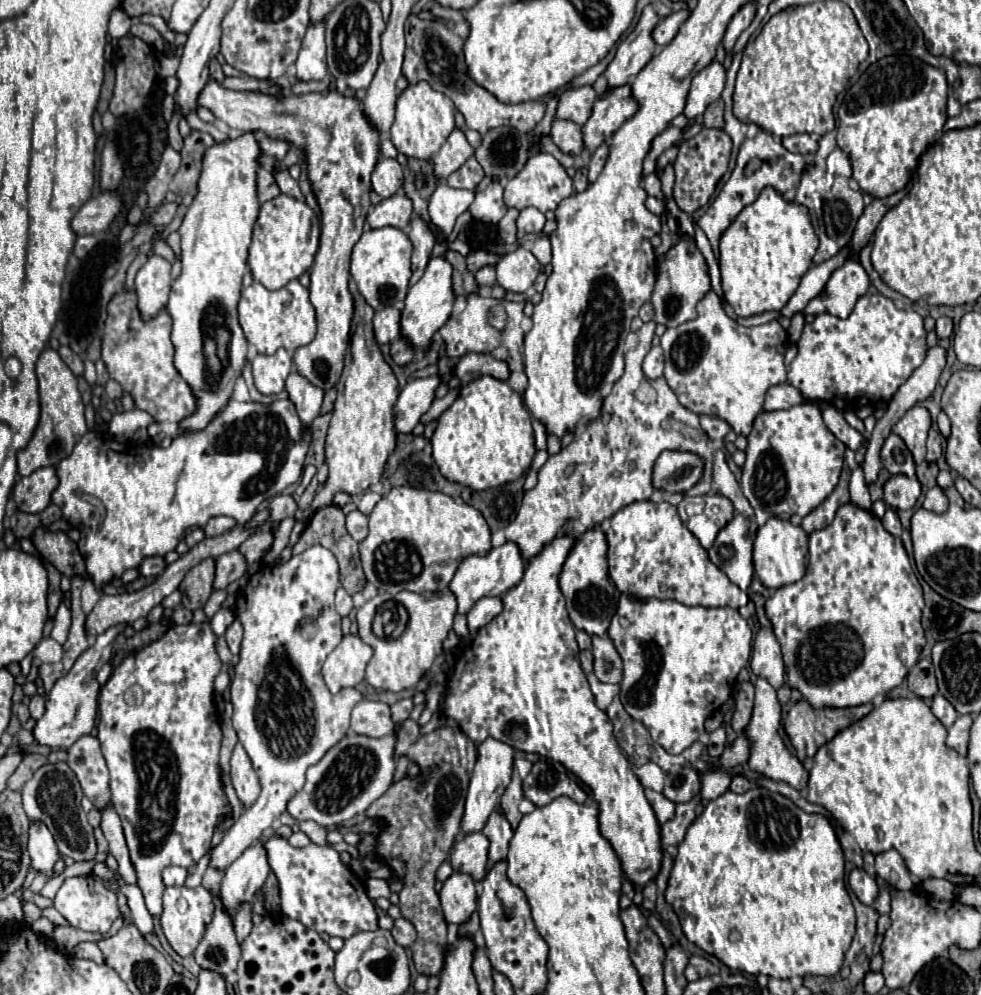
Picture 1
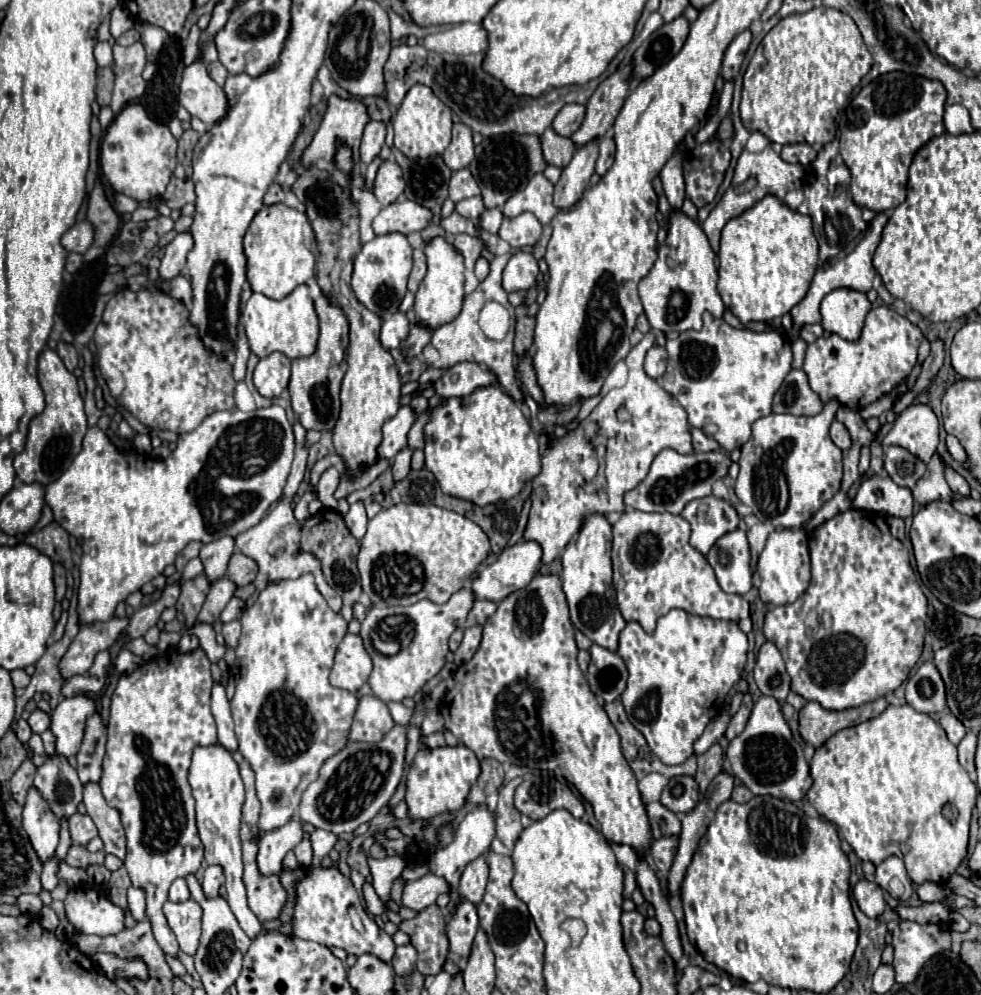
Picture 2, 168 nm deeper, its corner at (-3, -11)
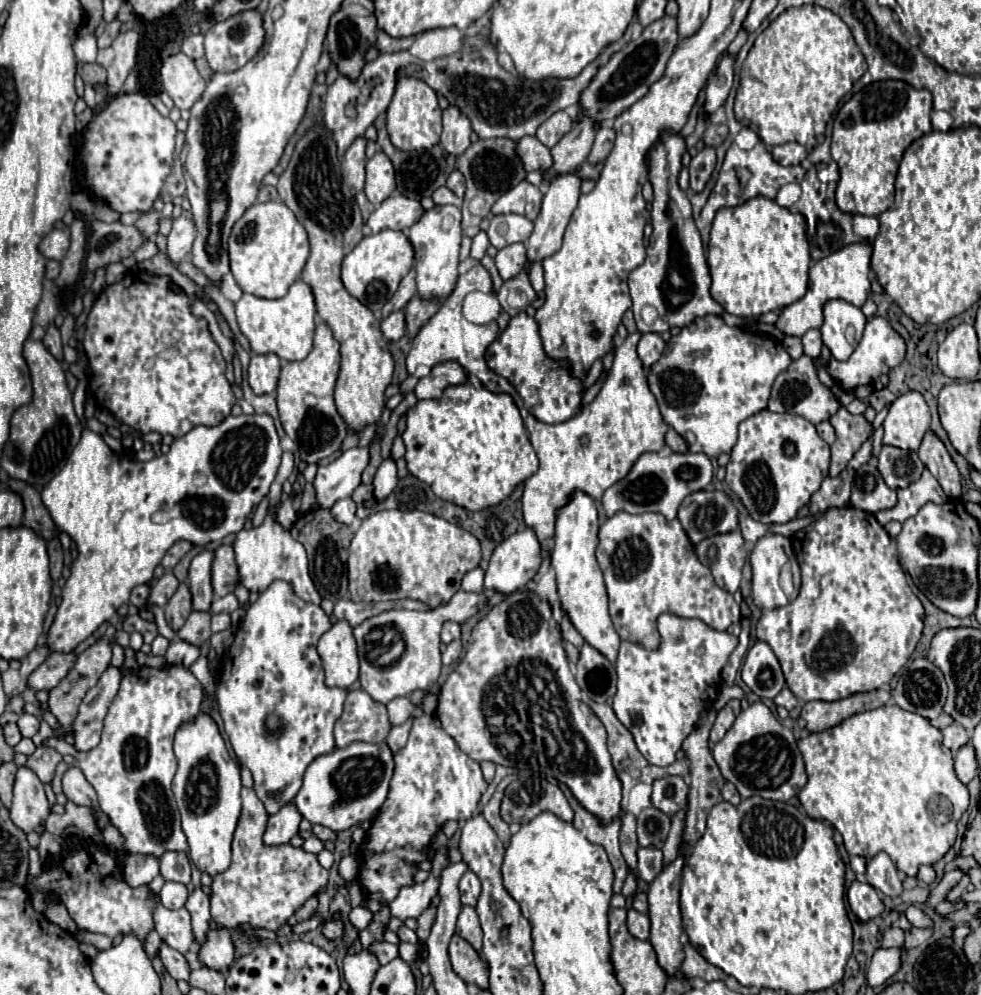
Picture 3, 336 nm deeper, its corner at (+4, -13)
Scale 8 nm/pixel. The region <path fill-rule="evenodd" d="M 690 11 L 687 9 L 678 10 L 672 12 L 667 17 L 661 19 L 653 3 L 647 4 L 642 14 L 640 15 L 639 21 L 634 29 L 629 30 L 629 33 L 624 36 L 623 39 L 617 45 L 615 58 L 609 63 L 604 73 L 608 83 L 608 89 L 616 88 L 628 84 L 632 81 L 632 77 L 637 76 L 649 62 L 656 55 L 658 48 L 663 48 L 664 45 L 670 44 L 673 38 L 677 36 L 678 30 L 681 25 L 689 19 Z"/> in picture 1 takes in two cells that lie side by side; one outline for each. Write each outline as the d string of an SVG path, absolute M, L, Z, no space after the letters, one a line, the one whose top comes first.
M653 3L647 4L634 29L617 45L615 58L604 73L608 89L628 84L654 58L658 44L654 41L653 30L661 21Z
M678 10L677 12L672 12L672 14L669 14L657 23L657 27L653 30L653 38L658 44L658 48L663 48L664 45L670 44L671 41L673 41L673 38L677 36L681 25L689 19L689 16L689 10Z

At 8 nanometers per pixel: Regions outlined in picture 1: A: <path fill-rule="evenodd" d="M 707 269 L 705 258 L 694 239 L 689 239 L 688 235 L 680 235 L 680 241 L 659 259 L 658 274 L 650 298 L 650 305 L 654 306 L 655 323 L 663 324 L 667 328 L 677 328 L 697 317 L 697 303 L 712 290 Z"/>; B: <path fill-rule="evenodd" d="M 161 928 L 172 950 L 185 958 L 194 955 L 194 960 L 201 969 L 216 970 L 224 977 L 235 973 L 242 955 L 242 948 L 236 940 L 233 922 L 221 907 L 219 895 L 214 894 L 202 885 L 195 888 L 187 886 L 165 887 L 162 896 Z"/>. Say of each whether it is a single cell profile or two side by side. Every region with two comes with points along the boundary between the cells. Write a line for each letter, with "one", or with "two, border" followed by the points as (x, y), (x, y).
A: one
B: two, border (215, 896), (212, 918), (205, 926), (204, 933), (193, 951), (194, 954)

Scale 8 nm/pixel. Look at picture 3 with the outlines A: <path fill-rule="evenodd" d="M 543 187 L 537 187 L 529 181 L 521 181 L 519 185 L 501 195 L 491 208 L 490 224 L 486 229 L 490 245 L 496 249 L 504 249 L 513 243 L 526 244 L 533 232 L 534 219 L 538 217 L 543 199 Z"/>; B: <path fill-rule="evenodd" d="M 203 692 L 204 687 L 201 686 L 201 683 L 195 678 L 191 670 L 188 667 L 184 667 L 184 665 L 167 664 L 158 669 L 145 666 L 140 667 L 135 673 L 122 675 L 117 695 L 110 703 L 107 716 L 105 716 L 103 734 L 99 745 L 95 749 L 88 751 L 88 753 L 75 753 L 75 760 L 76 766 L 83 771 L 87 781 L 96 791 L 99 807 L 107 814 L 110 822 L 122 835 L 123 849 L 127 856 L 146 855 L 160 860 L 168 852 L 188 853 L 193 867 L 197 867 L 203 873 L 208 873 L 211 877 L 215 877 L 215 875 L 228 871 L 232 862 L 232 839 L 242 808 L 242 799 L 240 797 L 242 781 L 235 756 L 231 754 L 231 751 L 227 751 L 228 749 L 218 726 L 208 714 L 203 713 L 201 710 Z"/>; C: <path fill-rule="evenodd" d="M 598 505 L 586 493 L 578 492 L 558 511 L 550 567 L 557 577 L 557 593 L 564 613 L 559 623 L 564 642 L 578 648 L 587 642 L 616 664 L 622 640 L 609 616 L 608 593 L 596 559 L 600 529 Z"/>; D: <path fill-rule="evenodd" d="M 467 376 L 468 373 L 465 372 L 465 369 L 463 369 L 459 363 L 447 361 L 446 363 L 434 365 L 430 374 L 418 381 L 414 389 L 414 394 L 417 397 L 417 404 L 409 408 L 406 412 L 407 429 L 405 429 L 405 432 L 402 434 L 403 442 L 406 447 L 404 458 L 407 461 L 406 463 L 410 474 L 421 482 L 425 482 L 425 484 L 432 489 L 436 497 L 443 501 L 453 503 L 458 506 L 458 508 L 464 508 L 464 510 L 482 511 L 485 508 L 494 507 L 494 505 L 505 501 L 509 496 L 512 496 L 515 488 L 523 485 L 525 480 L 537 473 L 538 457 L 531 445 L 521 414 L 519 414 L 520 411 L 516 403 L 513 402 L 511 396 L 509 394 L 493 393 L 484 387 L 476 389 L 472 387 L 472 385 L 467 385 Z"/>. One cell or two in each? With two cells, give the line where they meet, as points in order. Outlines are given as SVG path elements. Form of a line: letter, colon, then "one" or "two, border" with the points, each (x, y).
A: two, border (492, 214), (517, 213), (533, 221)
B: two, border (201, 711), (192, 722), (175, 733), (172, 745), (177, 765), (171, 789), (188, 852)
C: two, border (564, 613), (576, 631), (586, 641)
D: two, border (465, 384), (451, 385), (437, 398), (417, 400)

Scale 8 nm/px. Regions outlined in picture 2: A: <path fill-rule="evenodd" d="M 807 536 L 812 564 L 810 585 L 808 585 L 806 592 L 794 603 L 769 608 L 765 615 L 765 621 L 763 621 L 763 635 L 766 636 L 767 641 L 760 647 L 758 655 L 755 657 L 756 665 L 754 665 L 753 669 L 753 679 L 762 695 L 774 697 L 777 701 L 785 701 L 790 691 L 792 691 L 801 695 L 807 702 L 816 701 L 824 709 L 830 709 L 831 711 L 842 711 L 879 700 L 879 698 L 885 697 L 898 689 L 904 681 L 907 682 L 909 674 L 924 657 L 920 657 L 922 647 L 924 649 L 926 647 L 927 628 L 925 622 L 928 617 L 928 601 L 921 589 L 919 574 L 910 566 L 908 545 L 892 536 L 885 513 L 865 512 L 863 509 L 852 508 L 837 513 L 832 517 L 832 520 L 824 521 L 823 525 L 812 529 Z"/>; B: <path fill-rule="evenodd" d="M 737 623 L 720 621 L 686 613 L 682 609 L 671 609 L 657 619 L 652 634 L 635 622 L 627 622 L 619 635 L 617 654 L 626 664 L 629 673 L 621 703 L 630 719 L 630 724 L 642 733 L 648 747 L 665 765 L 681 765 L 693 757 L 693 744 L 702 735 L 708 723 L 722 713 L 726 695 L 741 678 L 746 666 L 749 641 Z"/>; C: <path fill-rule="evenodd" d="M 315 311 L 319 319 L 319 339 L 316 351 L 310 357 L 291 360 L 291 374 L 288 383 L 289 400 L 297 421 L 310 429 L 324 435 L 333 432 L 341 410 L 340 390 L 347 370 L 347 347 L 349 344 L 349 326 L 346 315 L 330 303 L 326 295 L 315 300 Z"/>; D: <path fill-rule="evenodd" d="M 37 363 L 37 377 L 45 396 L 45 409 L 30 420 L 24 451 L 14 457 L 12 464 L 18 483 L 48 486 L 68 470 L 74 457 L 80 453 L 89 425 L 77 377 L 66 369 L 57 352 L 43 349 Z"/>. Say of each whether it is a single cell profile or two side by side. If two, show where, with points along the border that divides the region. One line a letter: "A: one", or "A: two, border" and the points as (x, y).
A: two, border (767, 641), (769, 640), (778, 649), (783, 658), (787, 674), (790, 678), (791, 690)
B: one
C: one
D: one

